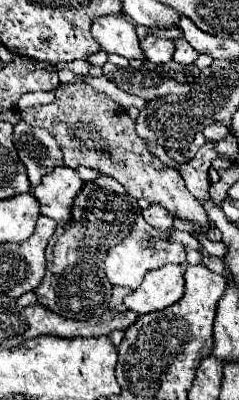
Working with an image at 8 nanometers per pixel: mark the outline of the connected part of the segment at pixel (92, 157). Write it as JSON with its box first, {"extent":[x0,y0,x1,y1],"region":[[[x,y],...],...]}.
{"extent":[20,81,210,235],"region":[[[80,81],[66,85],[60,83],[54,103],[24,109],[20,111],[20,117],[26,119],[28,125],[44,127],[54,135],[58,147],[64,153],[66,167],[76,169],[84,165],[102,171],[122,183],[132,197],[144,197],[150,203],[160,203],[176,219],[190,221],[196,227],[196,235],[208,235],[206,227],[210,225],[210,219],[202,203],[186,189],[184,179],[176,169],[162,163],[144,147],[144,141],[134,129],[134,121],[118,103],[114,103],[106,95],[96,93],[90,85]]]}

